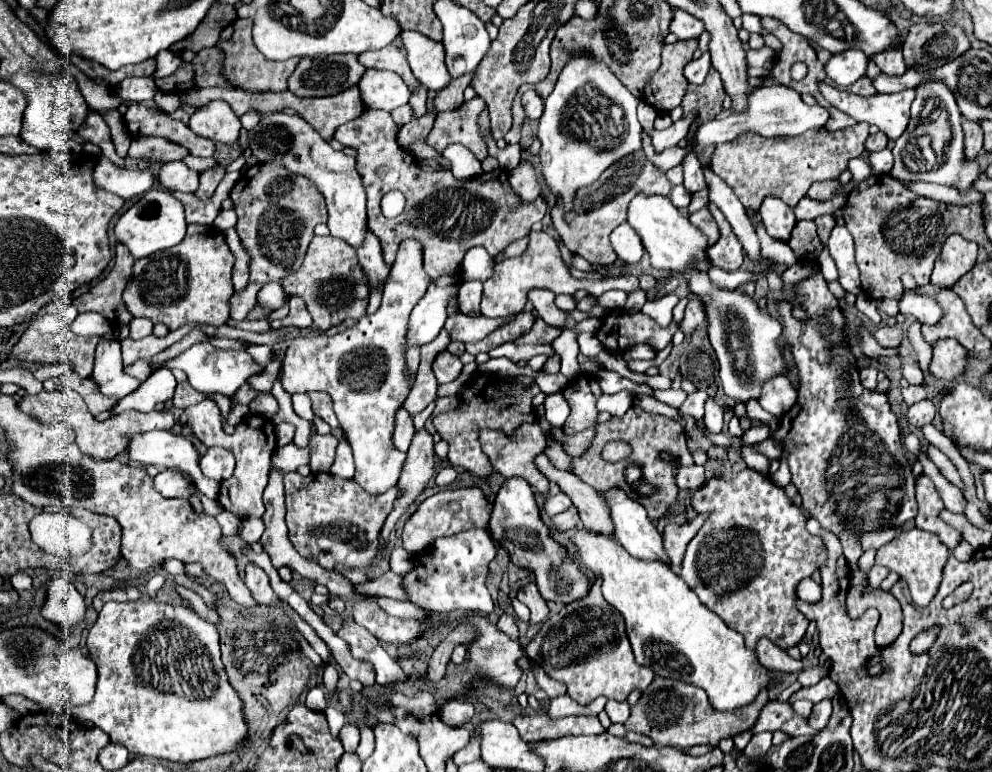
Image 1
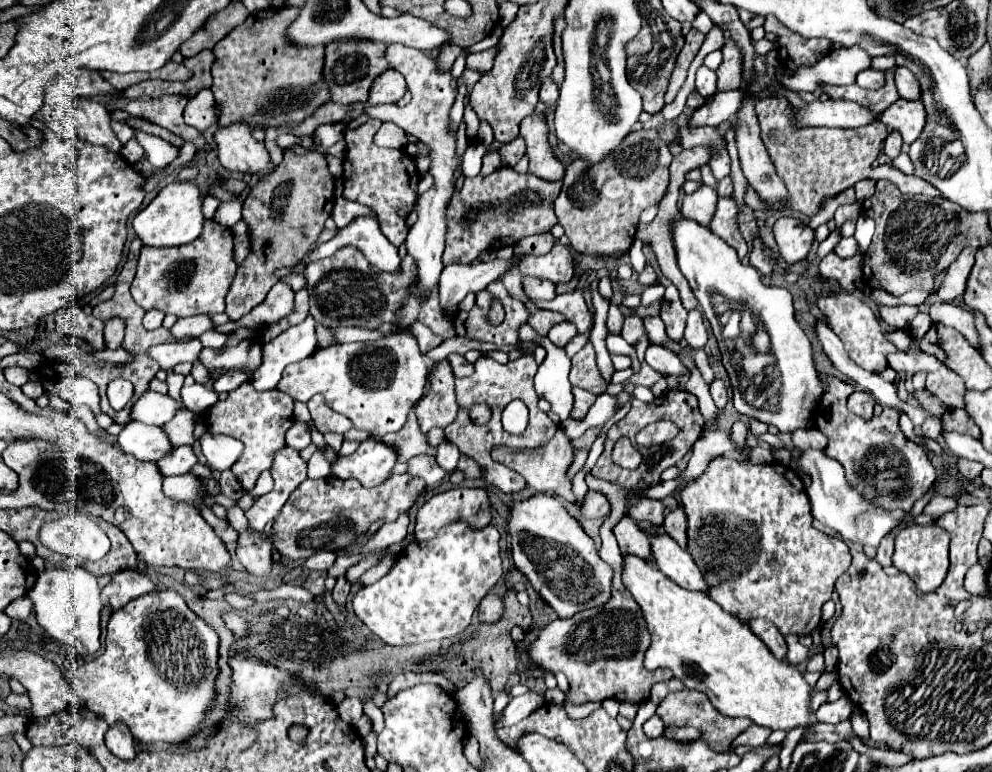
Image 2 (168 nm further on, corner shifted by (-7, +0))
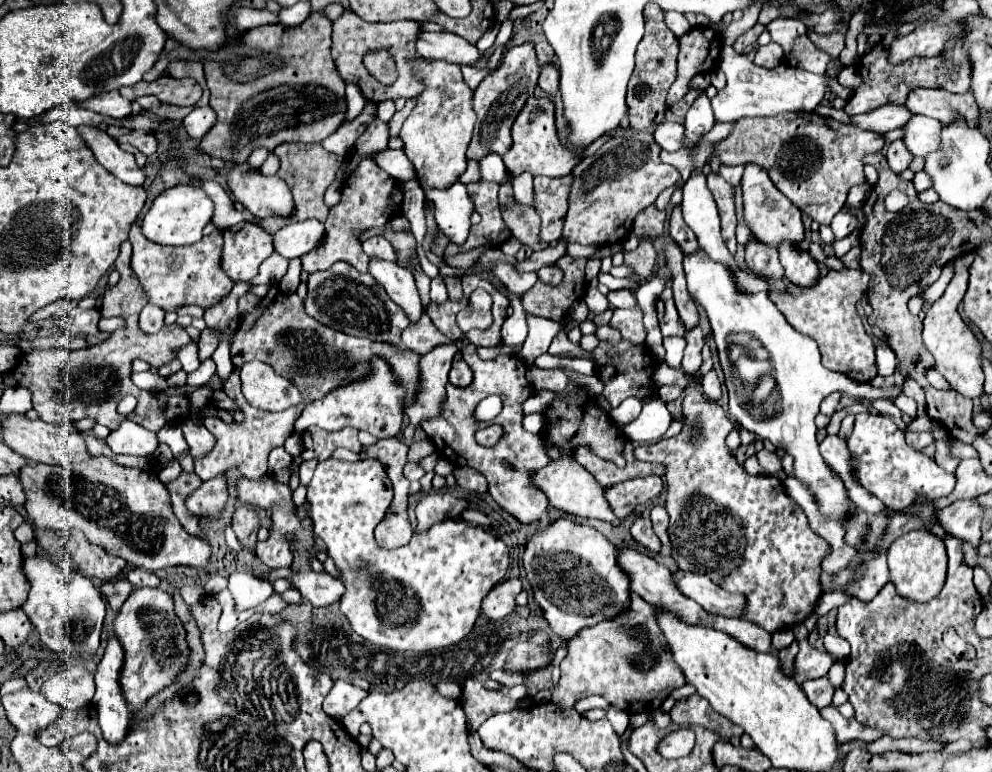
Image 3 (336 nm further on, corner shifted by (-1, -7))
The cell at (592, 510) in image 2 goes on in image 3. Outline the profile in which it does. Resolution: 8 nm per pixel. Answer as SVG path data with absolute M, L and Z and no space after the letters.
M637 477L609 487L605 491L605 497L615 517L625 519L637 505L659 497L661 489L663 489L661 477Z

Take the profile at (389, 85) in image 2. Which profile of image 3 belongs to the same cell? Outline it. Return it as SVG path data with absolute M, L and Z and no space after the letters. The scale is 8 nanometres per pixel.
M391 99L377 103L377 117L379 117L379 119L383 119L383 121L389 121L393 113L395 113L395 103L393 103Z

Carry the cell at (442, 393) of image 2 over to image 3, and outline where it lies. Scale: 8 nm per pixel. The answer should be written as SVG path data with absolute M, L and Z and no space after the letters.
M449 343L421 357L419 373L423 373L423 381L419 381L419 393L415 395L415 401L405 409L405 415L413 425L439 417L439 409L443 409L447 375L449 375L455 351L457 347Z

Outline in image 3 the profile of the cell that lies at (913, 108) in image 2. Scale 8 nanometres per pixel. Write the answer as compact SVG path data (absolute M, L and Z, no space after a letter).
M917 113L911 115L911 121L907 121L907 125L903 125L901 131L903 131L903 143L907 145L907 151L911 155L925 157L927 153L939 149L941 121Z

